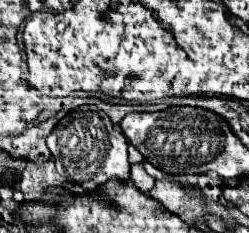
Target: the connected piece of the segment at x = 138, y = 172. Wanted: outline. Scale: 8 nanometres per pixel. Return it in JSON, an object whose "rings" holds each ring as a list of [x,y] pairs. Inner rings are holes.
{"rings":[[[134,163],[134,165],[132,165],[130,179],[132,179],[132,183],[134,183],[140,191],[144,191],[144,193],[148,193],[148,191],[152,189],[152,185],[154,185],[154,179],[146,173],[146,169],[142,167],[142,163]]]}

